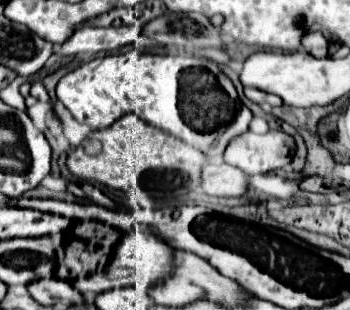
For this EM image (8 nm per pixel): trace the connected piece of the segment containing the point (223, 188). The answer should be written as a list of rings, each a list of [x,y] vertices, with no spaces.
[[[207,164],[201,188],[211,196],[243,196],[247,192],[247,176],[229,164]]]

